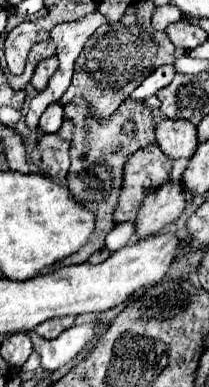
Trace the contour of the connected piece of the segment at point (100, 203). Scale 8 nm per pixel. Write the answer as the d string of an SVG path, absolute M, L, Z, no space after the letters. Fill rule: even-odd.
M76 98L64 106L64 118L72 120L74 124L74 138L72 138L72 148L70 148L72 166L66 178L68 188L72 190L76 200L80 200L80 204L86 204L86 208L92 208L92 212L96 212L96 232L90 236L86 246L80 252L68 256L68 260L60 262L62 266L70 266L70 264L80 264L88 260L90 254L104 248L104 238L114 228L114 210L116 210L122 184L124 184L124 166L134 152L156 142L156 138L154 138L152 110L144 106L142 102L126 100L110 118L96 120L90 116L88 102L84 98ZM124 122L136 124L136 134L132 138L124 134L122 130Z

